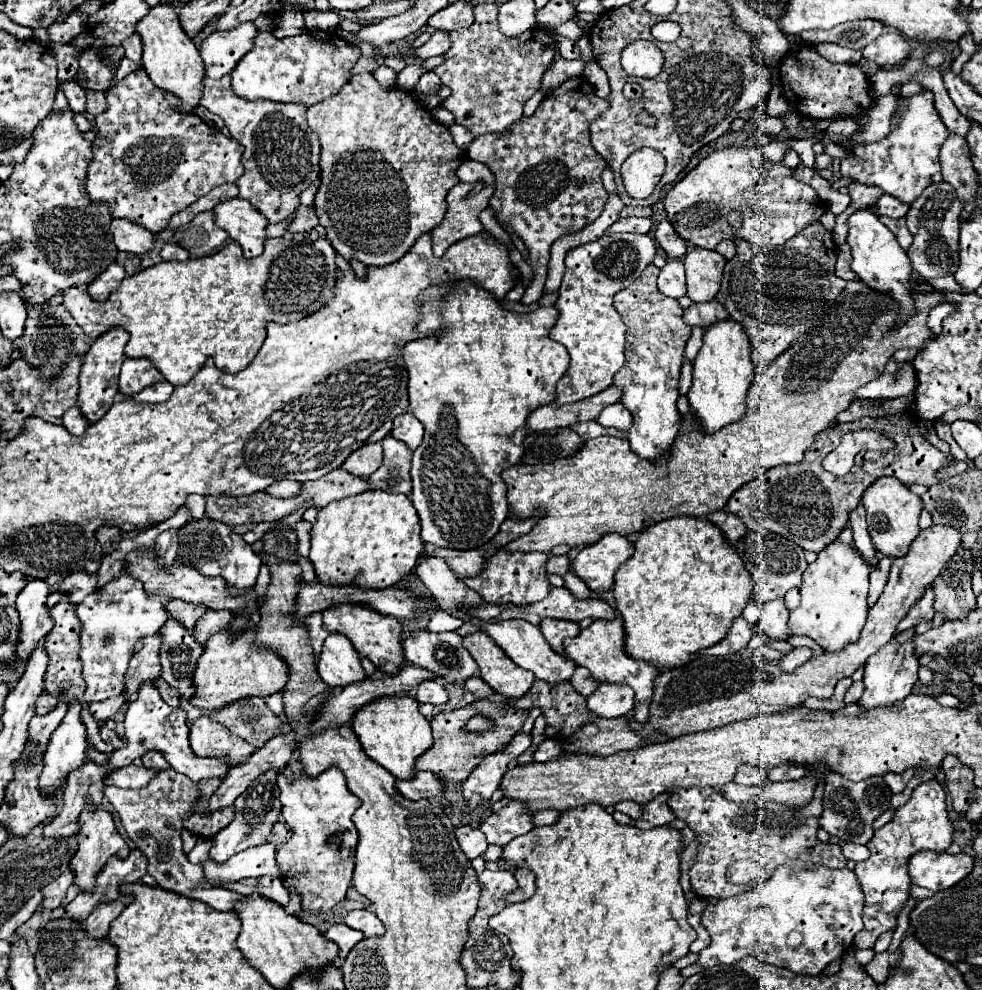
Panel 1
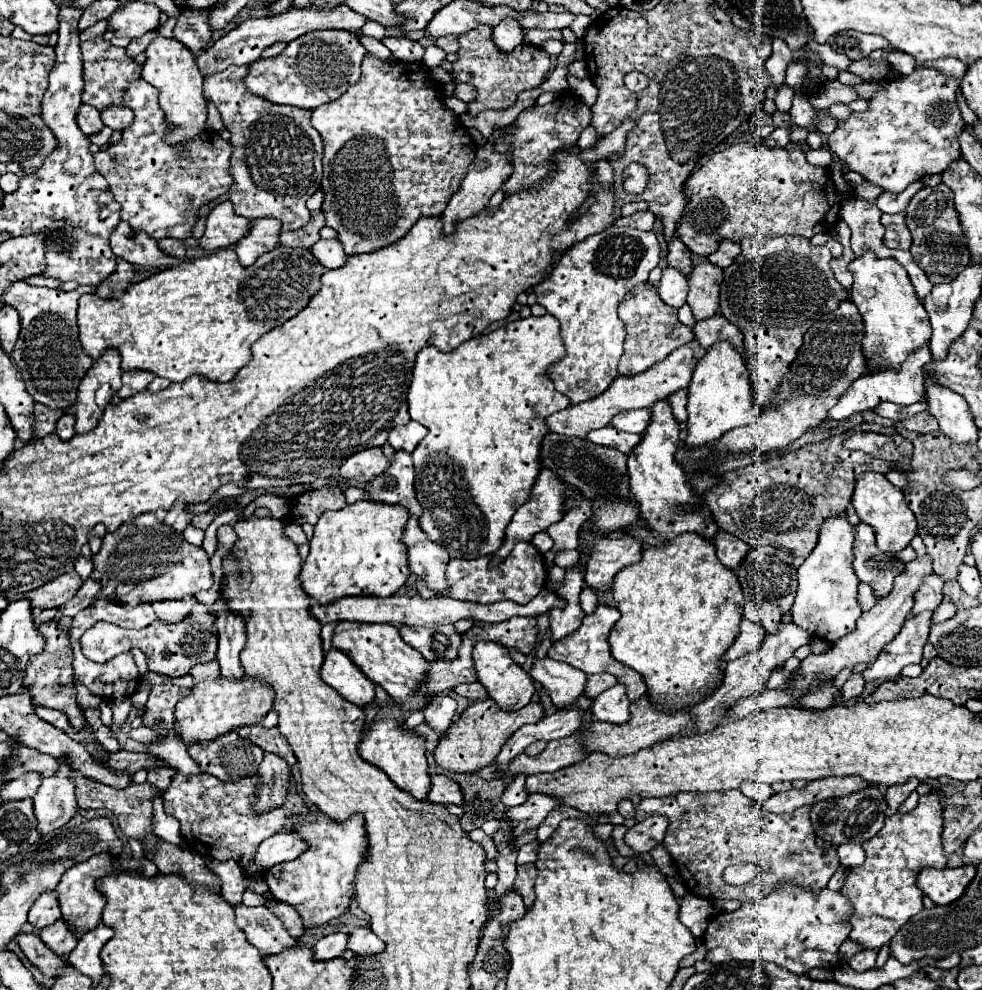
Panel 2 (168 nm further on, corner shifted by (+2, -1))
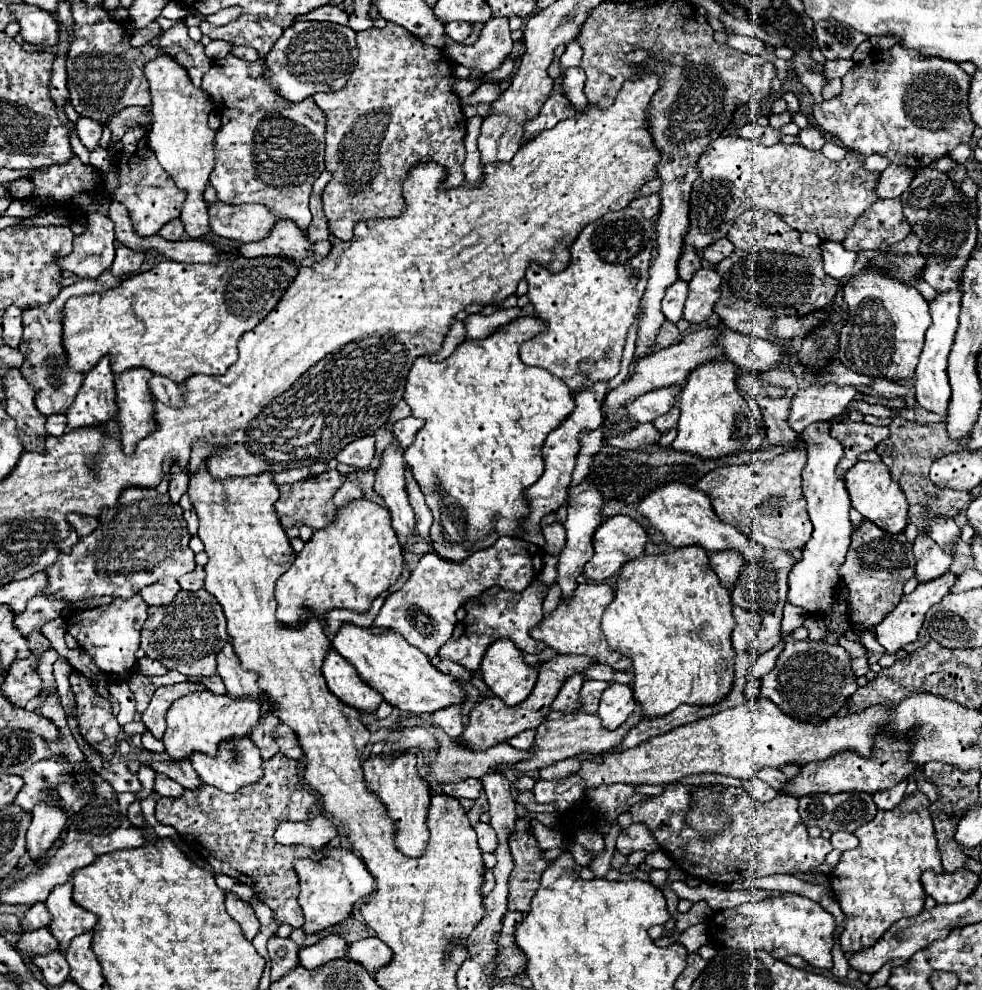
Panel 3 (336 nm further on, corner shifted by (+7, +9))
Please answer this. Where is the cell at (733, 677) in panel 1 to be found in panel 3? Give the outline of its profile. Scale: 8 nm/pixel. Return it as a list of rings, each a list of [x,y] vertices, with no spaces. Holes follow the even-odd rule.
[[[578,712],[578,714],[564,714],[562,718],[558,720],[548,720],[546,724],[540,724],[536,728],[536,740],[534,740],[534,756],[530,756],[530,760],[522,760],[522,764],[516,764],[514,770],[520,772],[520,774],[526,774],[526,772],[534,772],[534,770],[540,770],[540,768],[546,768],[554,762],[560,762],[564,758],[570,758],[570,756],[578,756],[578,754],[584,754],[584,752],[590,752],[590,754],[602,754],[602,752],[608,752],[612,748],[616,748],[624,734],[634,726],[638,724],[638,720],[642,718],[640,712],[634,712],[630,716],[630,720],[626,720],[626,724],[622,724],[618,730],[606,730],[602,728],[600,724],[600,718],[594,716],[594,714],[584,714],[584,712]]]

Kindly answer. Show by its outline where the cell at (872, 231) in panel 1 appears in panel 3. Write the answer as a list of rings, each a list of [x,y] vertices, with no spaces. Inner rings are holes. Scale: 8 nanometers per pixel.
[[[866,266],[844,286],[844,302],[850,312],[840,330],[838,360],[850,370],[874,378],[888,378],[892,382],[912,378],[924,346],[924,334],[932,324],[928,302],[922,294],[914,286],[904,286]]]

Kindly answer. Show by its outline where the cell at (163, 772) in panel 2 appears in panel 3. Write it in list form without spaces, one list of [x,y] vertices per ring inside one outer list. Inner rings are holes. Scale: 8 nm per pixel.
[[[156,774],[156,780],[154,780],[154,782],[156,782],[156,784],[154,784],[154,792],[156,792],[158,796],[178,798],[178,796],[182,796],[182,792],[184,792],[184,788],[182,788],[178,782],[170,780],[170,778],[164,776],[164,774]]]

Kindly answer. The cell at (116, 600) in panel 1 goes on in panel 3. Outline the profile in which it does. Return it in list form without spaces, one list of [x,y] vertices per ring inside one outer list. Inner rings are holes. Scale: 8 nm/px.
[[[135,594],[129,599],[116,598],[108,606],[74,612],[68,618],[68,632],[78,640],[82,650],[92,654],[96,666],[102,672],[124,678],[136,666],[136,656],[134,654],[140,646],[140,630],[146,622],[146,616],[138,616],[142,604],[144,602],[142,602],[140,595]]]

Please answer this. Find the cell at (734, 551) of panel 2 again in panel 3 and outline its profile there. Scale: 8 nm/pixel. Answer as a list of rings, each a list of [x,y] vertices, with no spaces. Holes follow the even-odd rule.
[[[734,550],[710,554],[710,566],[712,566],[712,570],[716,572],[718,580],[720,580],[728,590],[734,588],[742,564],[744,564],[742,556],[740,556],[738,552],[734,552]]]

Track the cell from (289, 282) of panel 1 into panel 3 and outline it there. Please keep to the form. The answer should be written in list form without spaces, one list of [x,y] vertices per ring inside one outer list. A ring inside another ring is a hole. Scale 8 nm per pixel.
[[[220,256],[218,264],[180,264],[164,260],[152,270],[132,274],[118,288],[70,298],[62,312],[62,346],[66,350],[68,368],[74,372],[90,372],[100,358],[110,354],[114,374],[132,368],[148,368],[158,376],[166,376],[182,384],[194,374],[224,374],[238,360],[238,338],[252,330],[278,304],[288,284],[294,280],[298,266],[284,258],[228,258]]]

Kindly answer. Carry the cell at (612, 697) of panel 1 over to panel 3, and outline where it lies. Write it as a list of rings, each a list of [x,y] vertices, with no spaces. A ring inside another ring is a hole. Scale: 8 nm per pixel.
[[[612,682],[610,688],[600,698],[598,716],[602,720],[602,726],[606,726],[606,730],[616,730],[628,720],[632,712],[636,712],[632,688],[626,684]]]

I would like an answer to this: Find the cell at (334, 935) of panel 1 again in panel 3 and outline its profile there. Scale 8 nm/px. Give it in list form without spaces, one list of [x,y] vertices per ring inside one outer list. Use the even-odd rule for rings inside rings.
[[[326,936],[322,942],[314,944],[314,946],[304,946],[300,948],[300,966],[304,966],[306,970],[314,970],[330,960],[338,960],[338,958],[346,958],[346,942],[342,936]]]

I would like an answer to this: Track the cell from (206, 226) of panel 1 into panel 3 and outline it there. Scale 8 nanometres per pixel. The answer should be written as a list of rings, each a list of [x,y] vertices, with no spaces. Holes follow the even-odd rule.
[[[222,202],[210,204],[210,226],[212,232],[230,240],[258,242],[270,234],[270,228],[280,220],[262,204],[240,204],[230,206]]]

